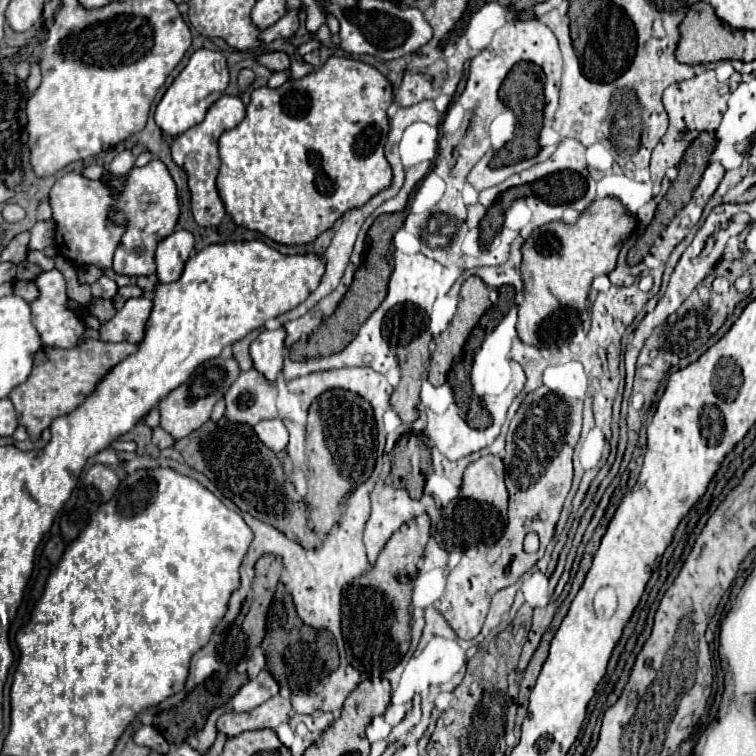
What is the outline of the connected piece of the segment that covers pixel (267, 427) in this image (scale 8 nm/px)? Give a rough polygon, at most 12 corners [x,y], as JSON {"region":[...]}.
{"region":[[281,419],[257,423],[255,433],[273,453],[289,443]]}

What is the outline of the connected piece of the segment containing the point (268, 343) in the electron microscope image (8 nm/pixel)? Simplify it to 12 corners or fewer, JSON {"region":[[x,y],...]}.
{"region":[[265,329],[251,343],[267,381],[283,369],[285,329]]}

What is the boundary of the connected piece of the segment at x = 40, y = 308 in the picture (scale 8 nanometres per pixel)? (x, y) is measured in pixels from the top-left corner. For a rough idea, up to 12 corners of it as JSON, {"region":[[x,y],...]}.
{"region":[[63,275],[35,279],[33,325],[43,345],[75,347],[83,319],[67,311]]}

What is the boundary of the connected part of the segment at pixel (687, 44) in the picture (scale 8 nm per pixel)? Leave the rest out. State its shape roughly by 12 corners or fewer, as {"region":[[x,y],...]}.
{"region":[[707,1],[681,23],[677,61],[743,59],[745,37]]}

